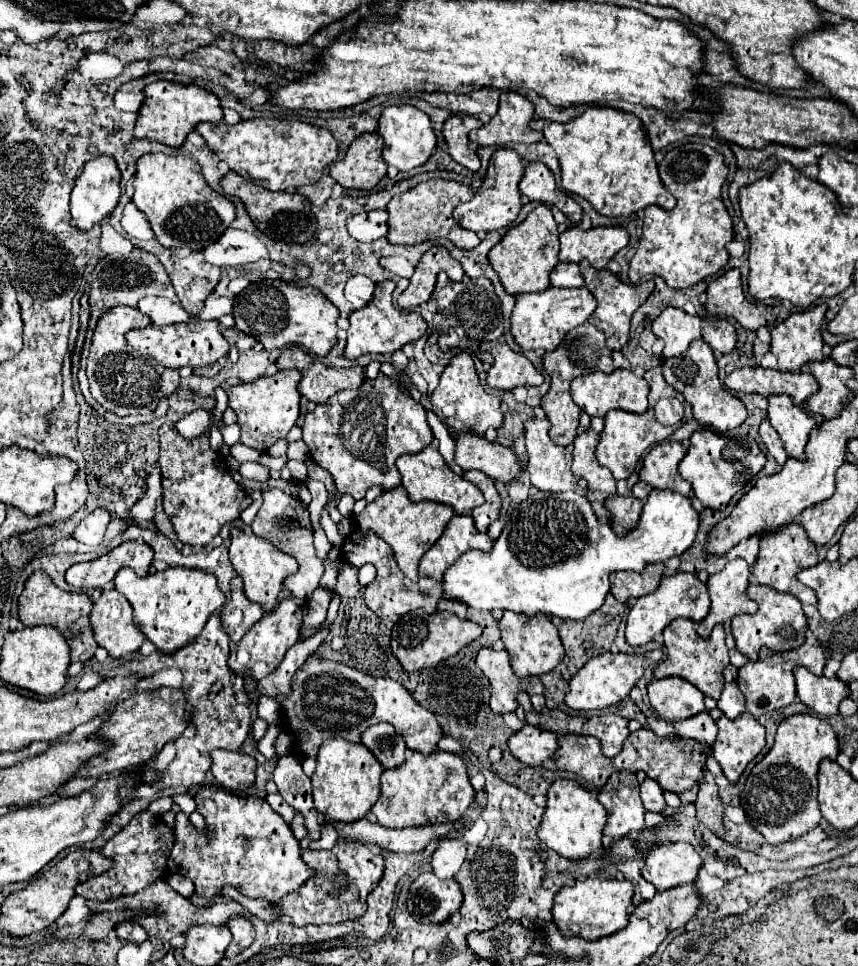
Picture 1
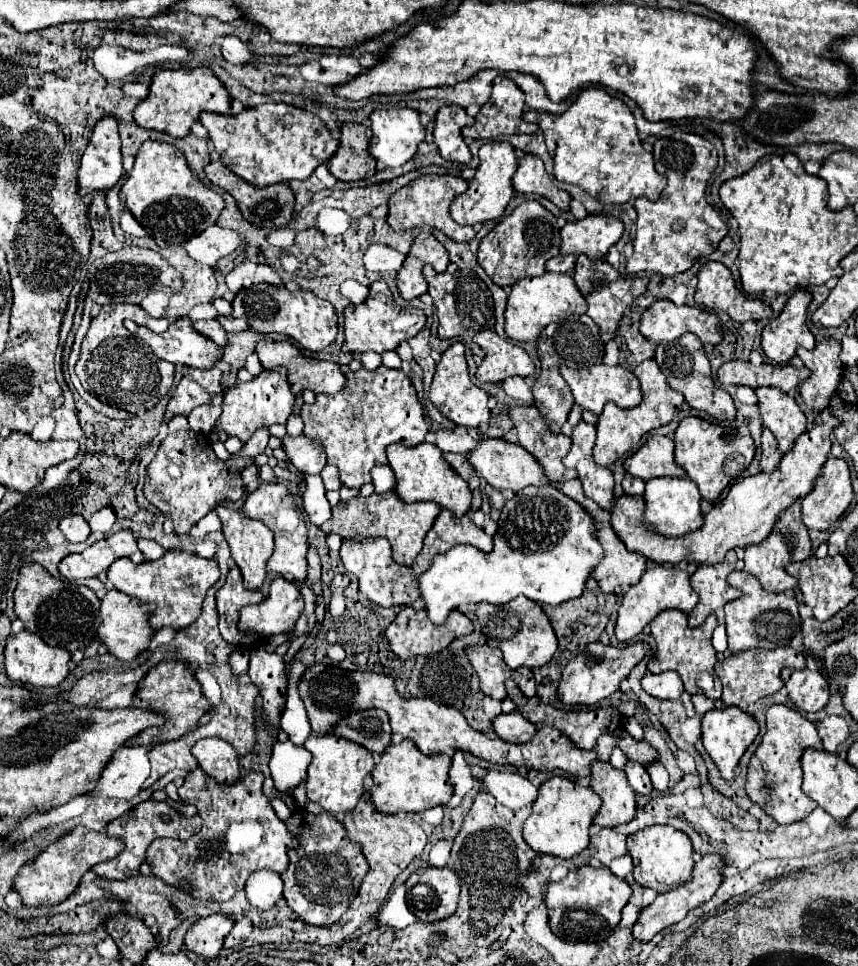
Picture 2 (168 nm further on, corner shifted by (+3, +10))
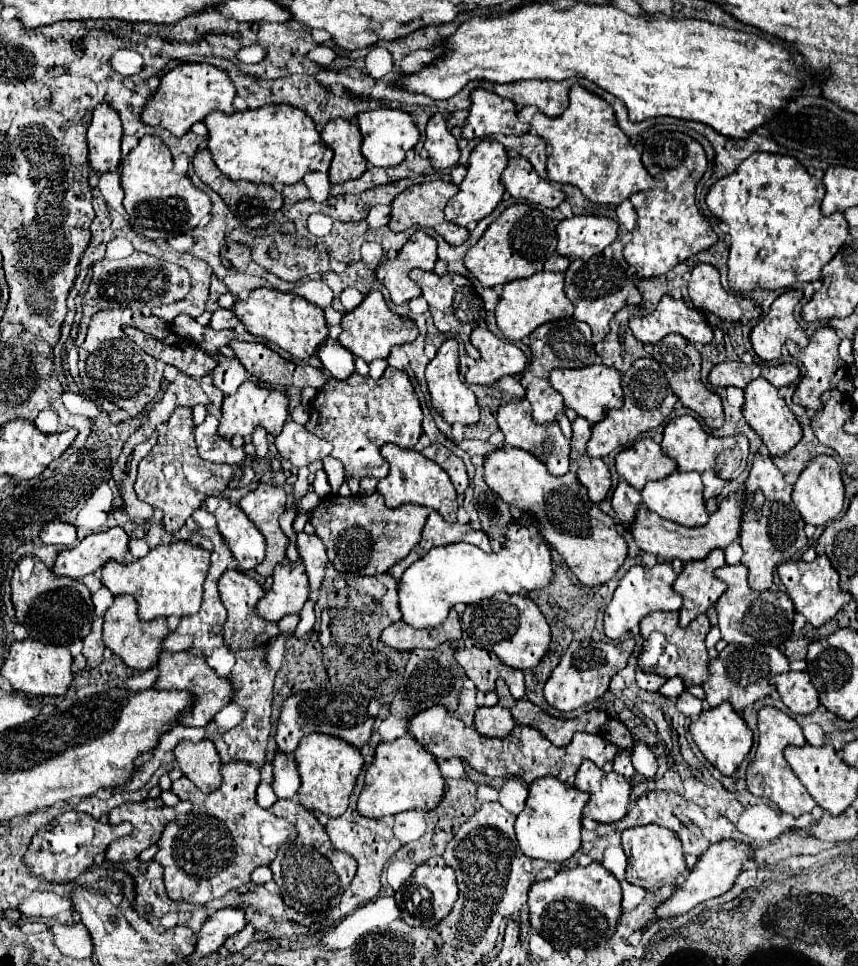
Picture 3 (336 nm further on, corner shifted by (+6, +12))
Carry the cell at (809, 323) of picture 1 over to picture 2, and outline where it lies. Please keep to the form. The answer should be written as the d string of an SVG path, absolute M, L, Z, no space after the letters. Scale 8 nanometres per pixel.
M797 290L781 310L777 318L773 318L763 330L761 330L761 348L763 354L773 362L773 364L787 364L795 356L795 348L803 346L807 350L815 348L815 338L807 328L807 308L811 302L811 294L807 290Z

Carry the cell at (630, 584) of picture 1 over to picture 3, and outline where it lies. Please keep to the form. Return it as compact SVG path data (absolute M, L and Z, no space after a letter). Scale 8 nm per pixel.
M504 446L484 458L484 482L504 502L518 510L536 512L540 528L544 528L544 538L568 562L570 570L584 586L606 584L628 558L628 544L620 536L618 524L592 504L586 488L572 472L556 478L540 464L540 460L536 460L536 456L530 456L530 452Z

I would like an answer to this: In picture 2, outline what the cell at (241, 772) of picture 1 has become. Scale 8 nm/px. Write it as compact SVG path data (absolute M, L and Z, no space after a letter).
M201 738L191 748L199 768L215 778L219 784L235 782L239 774L239 756L229 742L219 738Z

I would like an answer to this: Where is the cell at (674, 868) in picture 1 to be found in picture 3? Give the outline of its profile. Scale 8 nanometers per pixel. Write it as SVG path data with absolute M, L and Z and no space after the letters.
M656 824L628 828L628 832L622 832L622 848L628 856L626 880L634 886L644 888L644 890L654 892L654 890L662 888L664 884L672 884L686 870L682 842L676 836L676 832L672 832L668 828L662 828Z

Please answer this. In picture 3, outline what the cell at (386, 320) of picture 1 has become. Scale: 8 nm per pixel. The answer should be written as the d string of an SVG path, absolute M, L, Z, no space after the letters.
M372 290L372 292L366 294L366 298L362 300L362 304L358 308L344 314L340 344L346 350L350 350L354 356L360 356L362 360L366 360L370 364L374 358L386 358L390 354L392 346L412 342L412 340L416 340L416 336L418 336L416 324L410 318L398 316L396 312L392 312L386 306L386 300L384 300L382 292Z

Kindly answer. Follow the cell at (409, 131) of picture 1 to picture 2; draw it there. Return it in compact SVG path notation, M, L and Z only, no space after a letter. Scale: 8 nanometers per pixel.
M391 108L391 110L375 110L371 116L373 138L369 142L369 154L385 164L387 168L399 168L407 160L411 160L417 152L417 146L425 140L425 128L419 122L419 112L411 108Z

